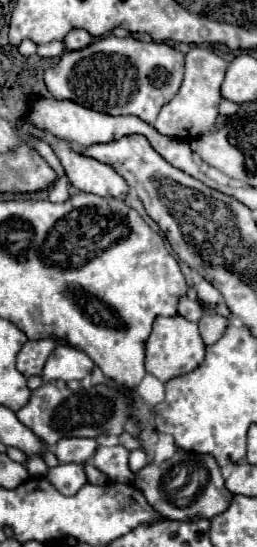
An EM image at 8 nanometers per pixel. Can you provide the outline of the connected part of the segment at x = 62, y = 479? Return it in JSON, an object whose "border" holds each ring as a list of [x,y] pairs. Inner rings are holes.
{"border":[[[58,464],[48,470],[46,478],[66,496],[76,494],[86,484],[86,474],[80,464]]]}

